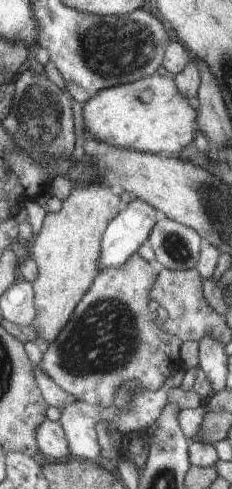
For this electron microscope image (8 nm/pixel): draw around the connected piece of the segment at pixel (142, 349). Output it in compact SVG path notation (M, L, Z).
M138 252L121 266L98 273L58 340L43 353L39 365L55 384L77 401L110 407L126 381L137 381L154 391L183 368L179 355L182 340L159 326L147 307L158 274Z

